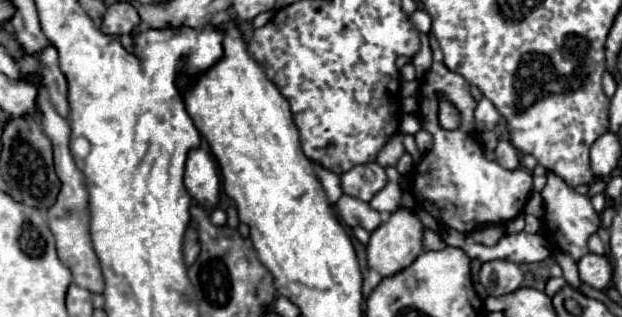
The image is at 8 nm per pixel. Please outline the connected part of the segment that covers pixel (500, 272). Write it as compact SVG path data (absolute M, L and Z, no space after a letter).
M489 261L489 263L483 263L479 281L485 287L487 295L501 297L501 295L513 293L521 285L523 273L511 261Z

